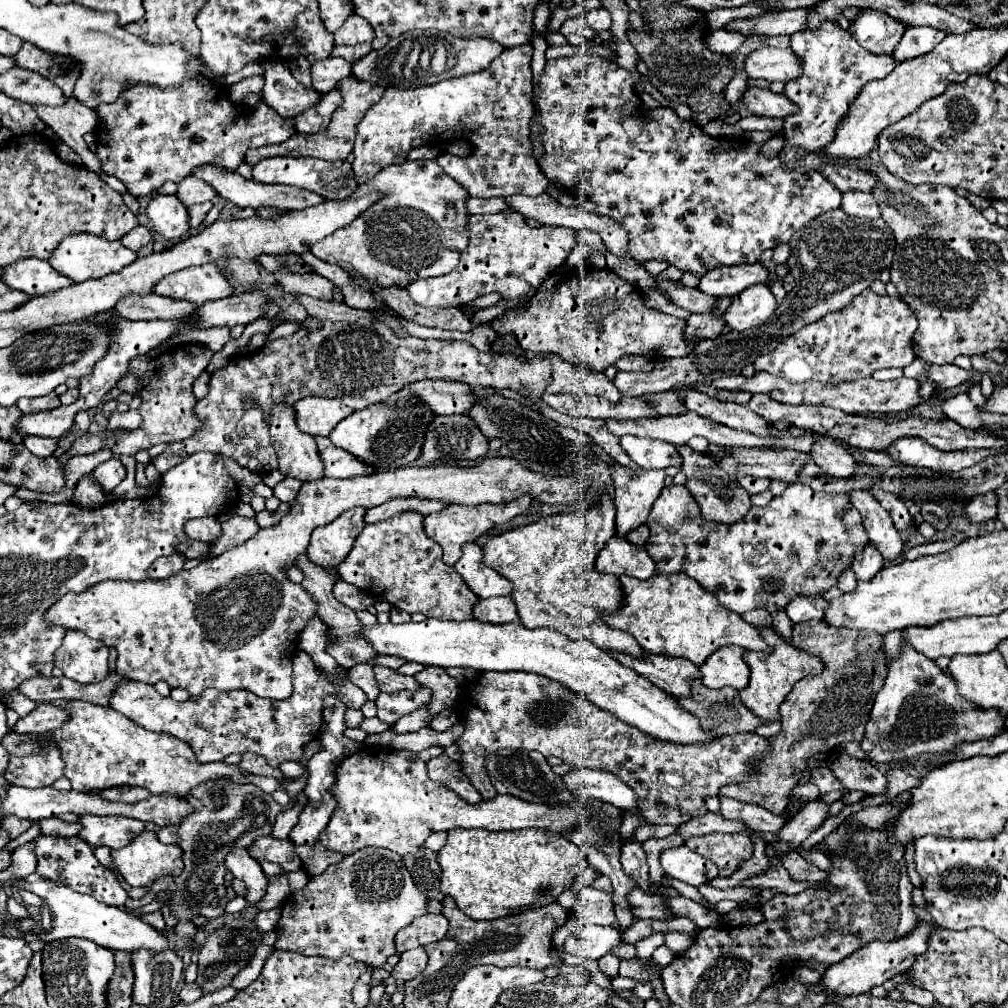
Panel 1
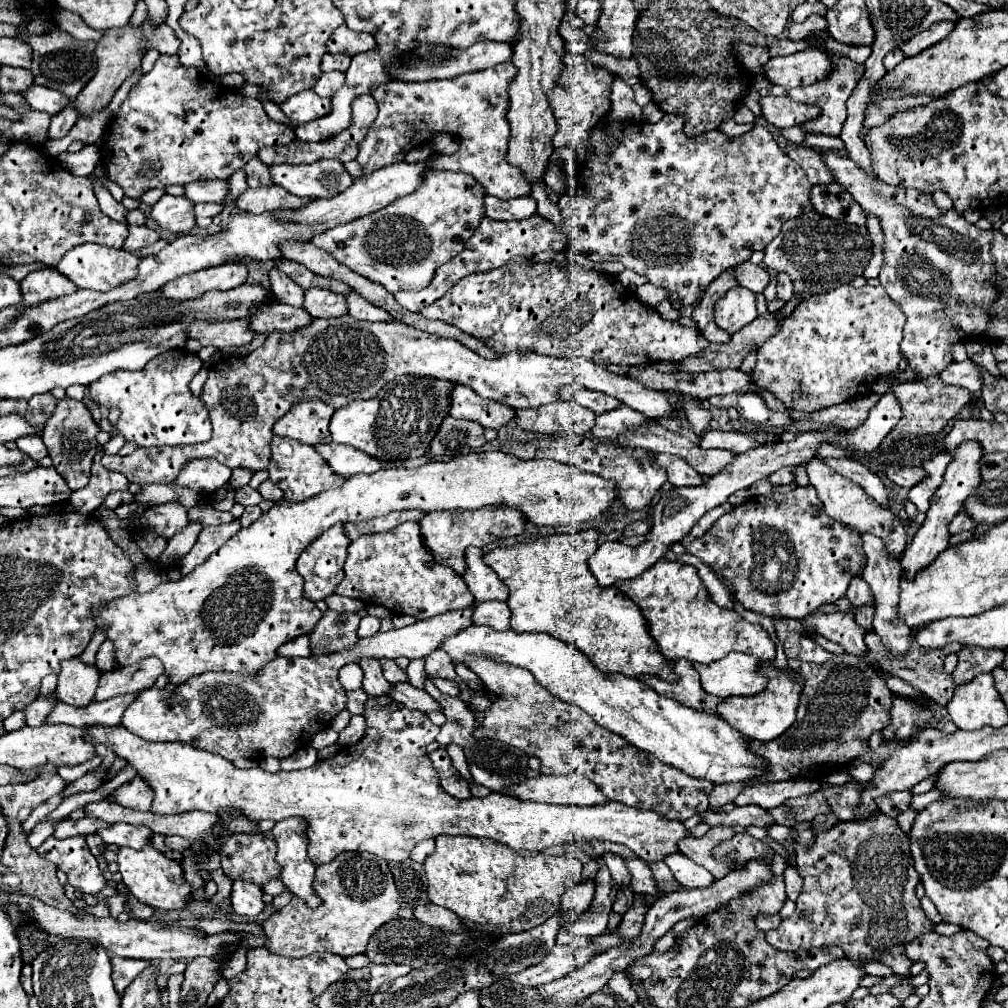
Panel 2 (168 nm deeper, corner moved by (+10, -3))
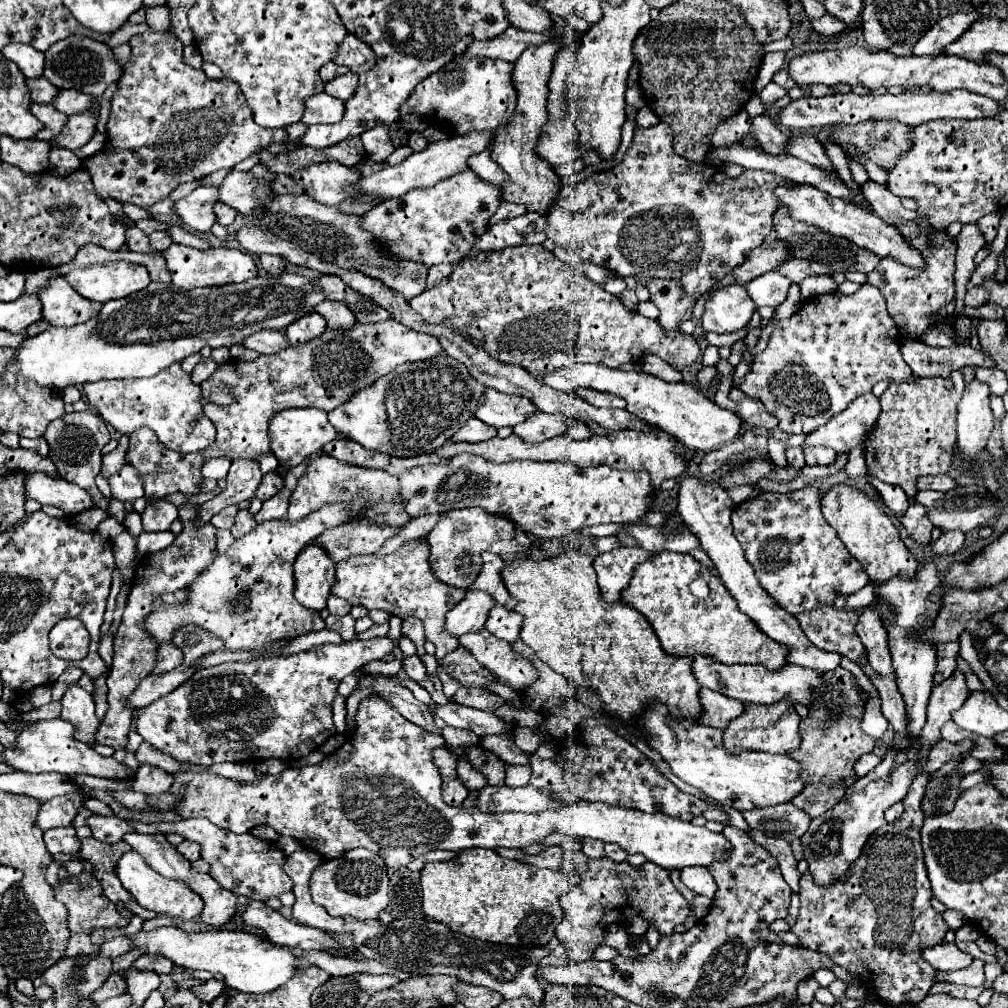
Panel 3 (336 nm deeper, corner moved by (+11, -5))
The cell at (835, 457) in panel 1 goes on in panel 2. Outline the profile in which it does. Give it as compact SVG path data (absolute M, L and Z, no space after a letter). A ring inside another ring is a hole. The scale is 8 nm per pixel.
M815 457L813 461L807 463L807 475L809 475L811 485L817 489L817 497L821 499L821 503L825 507L825 513L831 519L843 523L845 527L851 527L859 535L863 535L863 533L877 535L883 541L885 551L887 551L887 555L891 559L899 559L903 555L905 543L907 543L907 535L905 535L903 523L901 523L901 519L897 515L893 515L889 509L877 507L877 503L873 503L873 499L869 499L869 495L865 495L865 491L861 487L857 487L857 483L837 475L819 457Z

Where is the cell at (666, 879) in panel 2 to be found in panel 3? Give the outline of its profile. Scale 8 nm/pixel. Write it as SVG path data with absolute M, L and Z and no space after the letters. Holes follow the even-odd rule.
M574 853L572 865L580 875L580 883L562 895L564 919L558 925L558 939L570 949L570 961L588 961L592 951L600 945L602 933L610 923L630 922L634 915L642 915L656 923L662 935L674 933L674 927L688 917L688 903L674 887L668 869L646 863L642 869L634 869L628 863L614 863L610 859L588 859L582 853Z

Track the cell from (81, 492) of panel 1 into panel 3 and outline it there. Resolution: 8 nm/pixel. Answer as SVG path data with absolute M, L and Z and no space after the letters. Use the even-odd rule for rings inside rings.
M92 411L66 413L66 415L62 415L60 419L56 419L48 425L44 437L50 445L50 455L48 457L56 465L58 475L64 477L66 481L86 489L88 493L92 493L92 499L96 501L98 507L100 505L110 505L110 499L106 499L108 503L98 501L102 497L102 493L98 491L98 487L94 483L94 477L98 475L100 465L102 465L102 447L110 441L110 433L106 429L106 423L102 421L102 417L92 413Z

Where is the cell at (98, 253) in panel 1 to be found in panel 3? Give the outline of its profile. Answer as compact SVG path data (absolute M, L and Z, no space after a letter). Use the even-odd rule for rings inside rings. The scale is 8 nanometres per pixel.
M128 261L76 267L66 275L66 279L82 297L98 303L128 297L150 283L146 267Z

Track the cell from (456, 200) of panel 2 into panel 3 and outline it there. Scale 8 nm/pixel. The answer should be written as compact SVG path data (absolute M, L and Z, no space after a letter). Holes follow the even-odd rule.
M470 169L448 177L428 189L412 189L404 197L388 199L376 209L370 209L360 227L376 237L378 247L398 261L414 261L422 267L438 263L454 263L466 257L476 241L488 227L488 219L496 213L502 193L488 181L482 181Z

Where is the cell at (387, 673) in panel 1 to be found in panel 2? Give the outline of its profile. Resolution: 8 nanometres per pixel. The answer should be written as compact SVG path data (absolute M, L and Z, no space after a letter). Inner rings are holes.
M397 683L393 685L393 691L389 693L395 701L407 705L409 709L419 709L421 713L431 713L431 711L441 711L441 705L437 705L423 689L413 687L411 683Z

